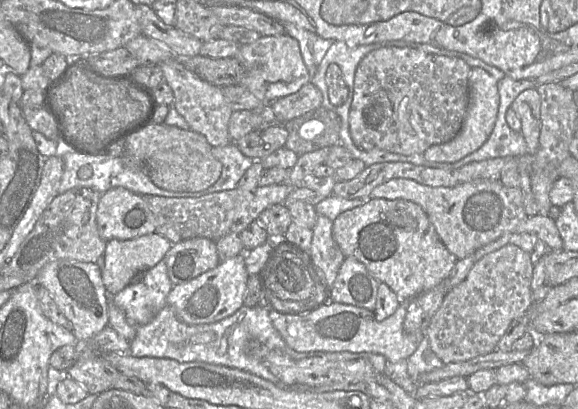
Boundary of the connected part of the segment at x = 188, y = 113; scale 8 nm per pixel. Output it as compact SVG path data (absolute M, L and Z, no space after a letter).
M177 57L167 59L157 65L160 65L164 80L174 93L173 107L185 119L190 129L202 134L213 147L232 143L228 125L233 110L222 92L222 87L212 85L203 80L188 70L182 60Z

